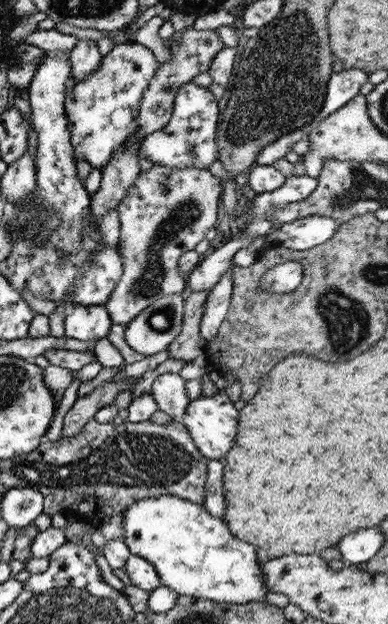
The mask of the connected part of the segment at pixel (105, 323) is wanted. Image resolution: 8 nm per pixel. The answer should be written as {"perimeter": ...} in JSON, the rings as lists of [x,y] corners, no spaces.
{"perimeter":[[[104,305],[79,306],[64,320],[65,335],[89,345],[108,338],[113,326]]]}

